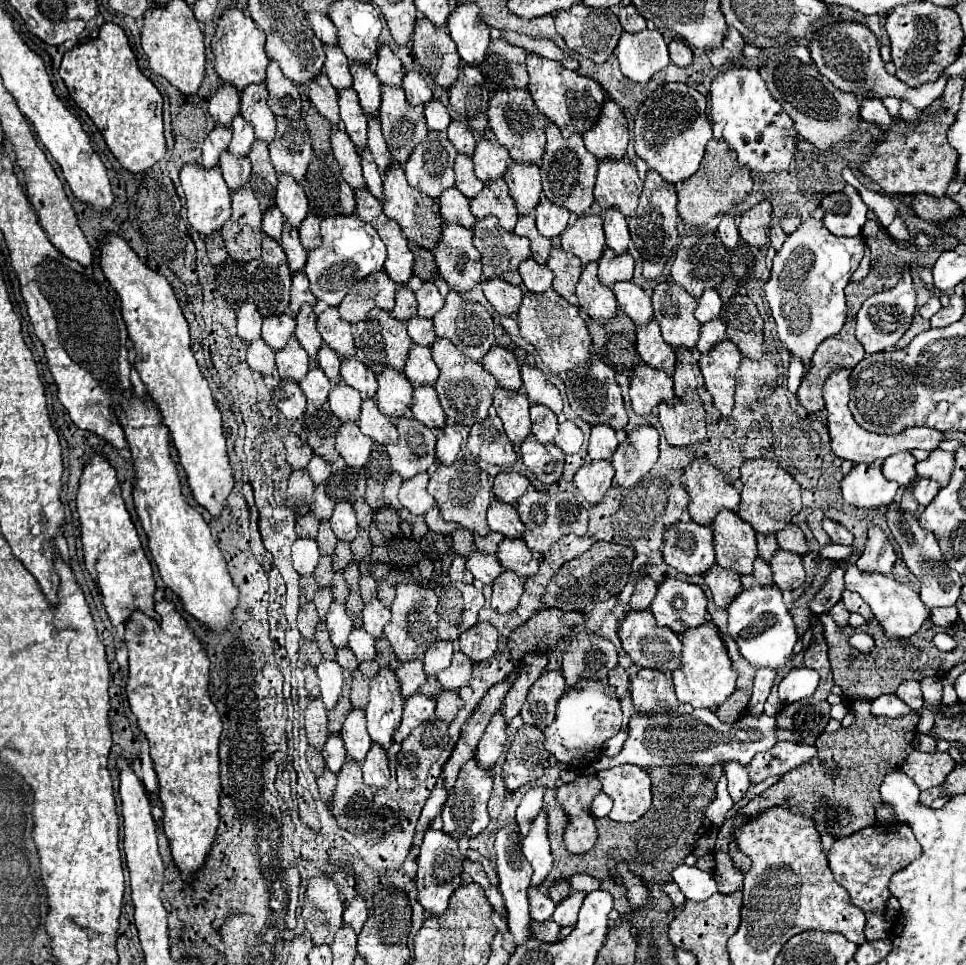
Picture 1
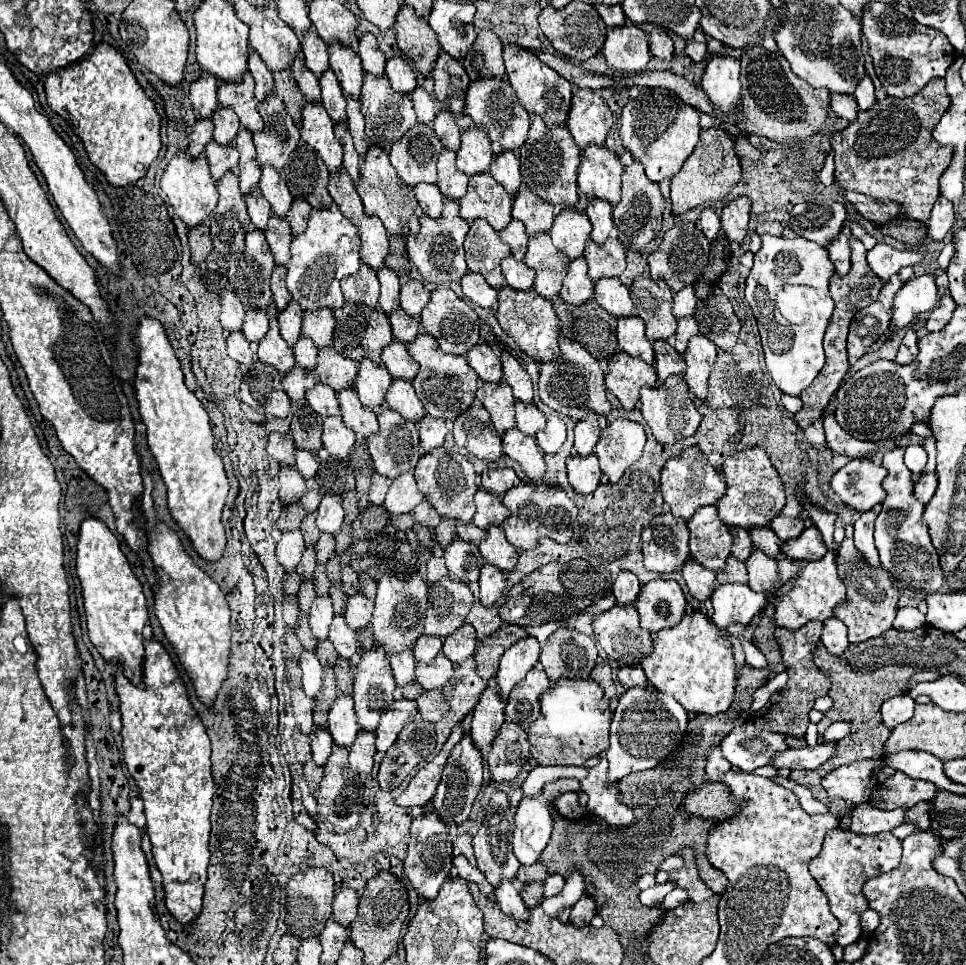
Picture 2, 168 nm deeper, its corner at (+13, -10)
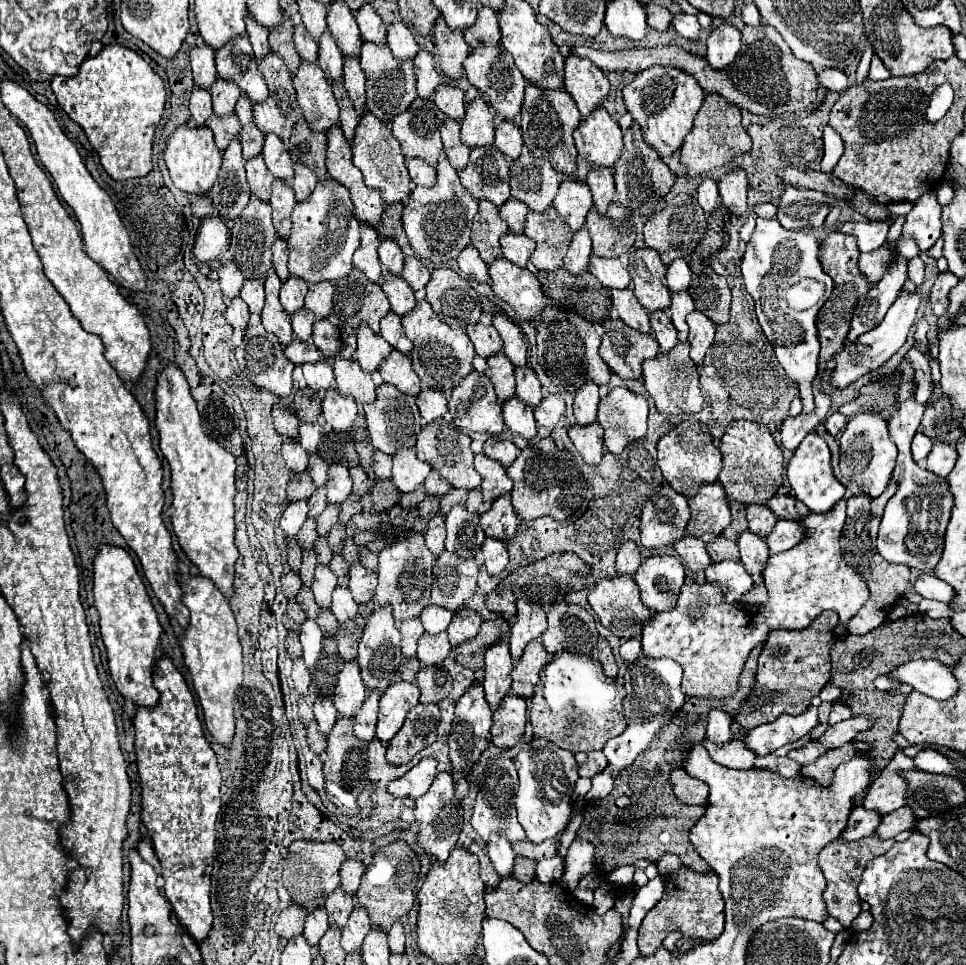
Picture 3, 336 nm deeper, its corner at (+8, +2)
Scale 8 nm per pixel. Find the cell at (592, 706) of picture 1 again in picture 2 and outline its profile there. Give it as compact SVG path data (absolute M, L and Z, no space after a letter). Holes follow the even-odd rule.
M560 678L540 698L540 718L530 726L532 756L540 766L582 766L588 758L608 748L612 712L602 688L594 680Z

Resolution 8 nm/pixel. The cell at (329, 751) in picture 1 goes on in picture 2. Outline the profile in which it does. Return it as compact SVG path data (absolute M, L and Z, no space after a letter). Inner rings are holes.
M314 728L312 730L312 742L310 742L310 746L312 746L312 758L314 758L314 762L318 766L324 766L326 760L330 758L332 748L334 748L332 736L326 730L322 730L322 728Z

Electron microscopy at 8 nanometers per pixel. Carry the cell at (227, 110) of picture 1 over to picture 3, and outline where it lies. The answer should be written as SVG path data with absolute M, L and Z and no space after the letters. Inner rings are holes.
M207 44L193 46L189 50L189 64L191 72L195 78L195 84L201 88L209 88L213 80L217 78L217 68L215 68L215 50Z

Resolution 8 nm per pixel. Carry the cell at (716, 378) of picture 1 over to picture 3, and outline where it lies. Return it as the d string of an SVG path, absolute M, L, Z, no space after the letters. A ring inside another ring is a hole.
M691 312L687 316L687 324L689 324L689 344L691 344L691 360L695 364L701 364L705 358L707 348L713 344L713 336L715 336L715 324L703 316L703 312Z

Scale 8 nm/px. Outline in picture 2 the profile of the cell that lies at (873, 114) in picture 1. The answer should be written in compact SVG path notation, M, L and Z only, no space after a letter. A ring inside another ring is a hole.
M832 94L832 104L830 104L832 112L836 112L836 116L854 122L856 114L858 114L858 104L854 100L854 96L846 96L846 94Z

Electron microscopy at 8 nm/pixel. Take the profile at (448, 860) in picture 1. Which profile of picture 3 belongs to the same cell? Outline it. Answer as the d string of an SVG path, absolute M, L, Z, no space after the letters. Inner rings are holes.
M439 772L437 778L433 780L431 788L415 800L417 808L415 808L415 818L419 822L419 846L433 858L433 860L447 860L451 848L457 844L459 832L463 828L463 808L459 804L459 800L455 798L455 784L449 772Z

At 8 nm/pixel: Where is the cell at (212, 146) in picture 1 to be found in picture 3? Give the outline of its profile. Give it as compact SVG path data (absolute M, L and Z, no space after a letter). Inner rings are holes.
M195 86L193 92L191 92L191 98L189 98L189 110L191 110L193 124L195 124L195 126L203 126L205 120L213 114L209 90Z

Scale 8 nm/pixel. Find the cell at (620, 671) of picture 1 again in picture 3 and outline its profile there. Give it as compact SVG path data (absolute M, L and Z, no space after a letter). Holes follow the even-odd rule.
M599 638L599 642L597 642L597 646L593 648L591 656L601 662L601 666L603 666L603 670L605 670L607 676L611 676L611 678L617 676L617 664L615 664L611 646L609 646L609 642L607 642L605 638Z

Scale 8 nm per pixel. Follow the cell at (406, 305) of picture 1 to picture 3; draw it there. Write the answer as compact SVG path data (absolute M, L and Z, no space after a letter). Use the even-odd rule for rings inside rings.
M391 238L381 240L379 244L379 260L383 264L383 268L391 274L401 274L403 270L403 252L399 248L399 244Z

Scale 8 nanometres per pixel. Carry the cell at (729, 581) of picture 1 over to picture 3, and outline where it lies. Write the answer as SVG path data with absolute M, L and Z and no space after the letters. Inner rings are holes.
M685 536L683 540L677 540L673 544L673 548L685 560L685 564L691 572L703 572L711 564L711 558L705 550L703 540L695 540L693 536Z

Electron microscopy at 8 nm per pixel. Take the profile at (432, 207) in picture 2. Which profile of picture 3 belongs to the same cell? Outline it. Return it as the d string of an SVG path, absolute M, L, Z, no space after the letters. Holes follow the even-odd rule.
M407 158L405 166L409 170L411 180L417 186L433 186L435 184L435 168L423 160L415 160L415 158Z

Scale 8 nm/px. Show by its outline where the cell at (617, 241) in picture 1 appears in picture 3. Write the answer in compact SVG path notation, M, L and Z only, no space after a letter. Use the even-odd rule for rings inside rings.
M591 168L587 174L587 184L593 194L593 204L599 214L605 214L609 208L609 202L615 196L615 182L613 172L609 168Z

